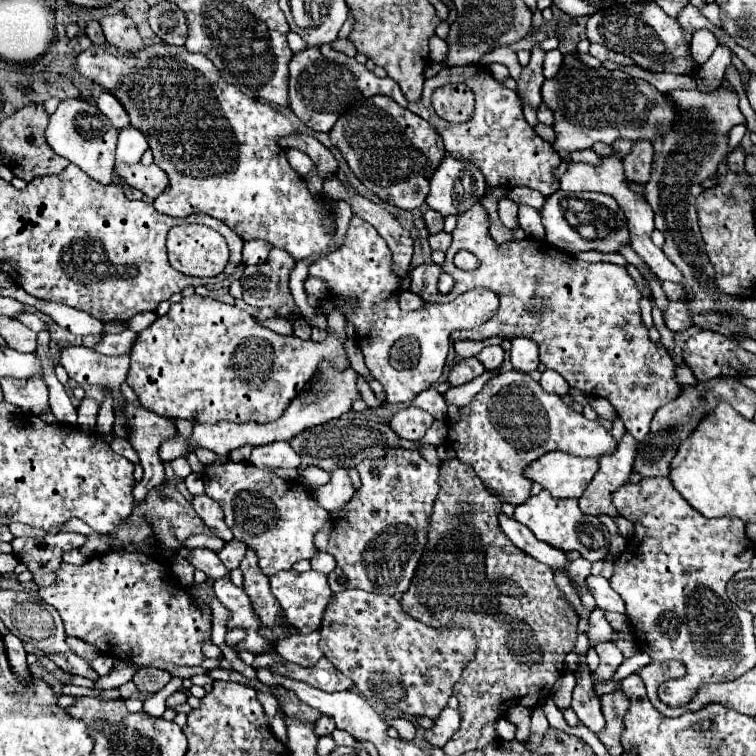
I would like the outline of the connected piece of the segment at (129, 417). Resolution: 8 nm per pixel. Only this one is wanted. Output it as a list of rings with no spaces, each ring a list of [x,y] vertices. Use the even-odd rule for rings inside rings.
[[[125,400],[125,406],[121,406],[121,414],[125,416],[128,425],[129,442],[139,454],[139,462],[145,470],[143,480],[139,480],[139,488],[133,488],[135,502],[139,502],[151,488],[155,488],[165,480],[157,448],[165,438],[173,434],[173,422],[149,412],[139,402],[129,402],[129,400]]]

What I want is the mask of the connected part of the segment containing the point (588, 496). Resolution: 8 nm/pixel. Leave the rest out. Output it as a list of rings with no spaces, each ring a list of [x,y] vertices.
[[[625,434],[619,440],[615,454],[599,458],[599,472],[593,476],[583,496],[579,498],[579,508],[585,514],[591,516],[607,514],[613,520],[619,518],[617,508],[613,508],[613,494],[629,480],[633,472],[635,444],[637,440],[631,434]]]

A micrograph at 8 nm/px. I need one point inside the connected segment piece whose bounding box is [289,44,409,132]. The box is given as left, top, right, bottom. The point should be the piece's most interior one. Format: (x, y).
(322, 82)

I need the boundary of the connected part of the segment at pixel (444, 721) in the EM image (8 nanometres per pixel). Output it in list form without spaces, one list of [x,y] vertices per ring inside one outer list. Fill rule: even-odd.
[[[445,708],[435,718],[435,726],[425,732],[425,738],[429,740],[431,746],[443,748],[447,744],[447,740],[457,732],[459,726],[461,726],[461,714],[457,710],[453,710],[453,708]]]

